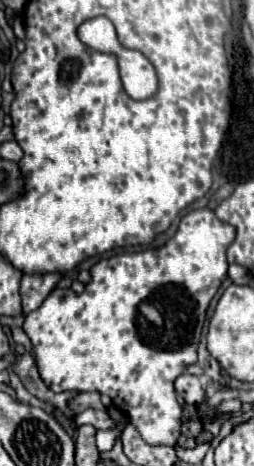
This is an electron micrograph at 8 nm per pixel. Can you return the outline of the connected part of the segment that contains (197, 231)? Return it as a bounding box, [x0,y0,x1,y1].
[24,210,234,446]

